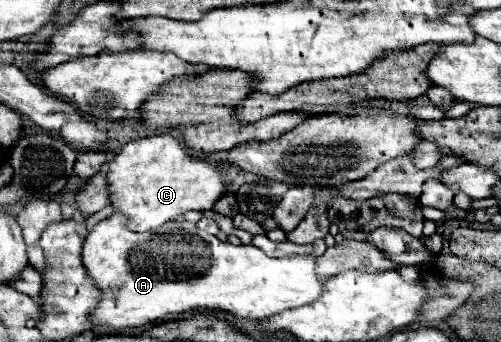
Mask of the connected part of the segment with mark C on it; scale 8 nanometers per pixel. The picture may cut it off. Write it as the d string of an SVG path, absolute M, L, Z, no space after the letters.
M167 133L127 143L121 149L121 153L113 157L111 169L107 169L105 177L107 177L107 191L111 205L127 217L127 227L139 233L161 227L163 223L173 221L177 215L183 215L191 209L193 211L213 209L215 201L223 195L223 173L219 173L215 167L211 167L205 161L189 157L187 147L181 143L181 139Z

